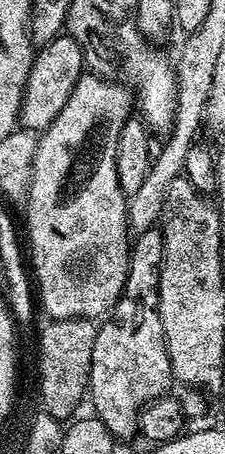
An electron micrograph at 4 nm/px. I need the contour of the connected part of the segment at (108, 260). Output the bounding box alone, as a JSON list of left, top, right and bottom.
[24,75,132,319]

